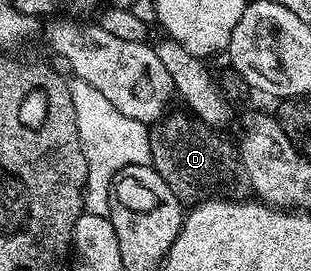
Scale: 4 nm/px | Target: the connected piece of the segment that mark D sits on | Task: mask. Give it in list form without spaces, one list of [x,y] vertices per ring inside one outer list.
[[[167,113],[149,127],[149,165],[183,204],[197,204],[215,196],[225,196],[230,200],[245,199],[251,193],[250,182],[235,151],[226,147],[225,140],[218,135],[221,133],[215,127],[205,126],[189,113],[181,113]]]

